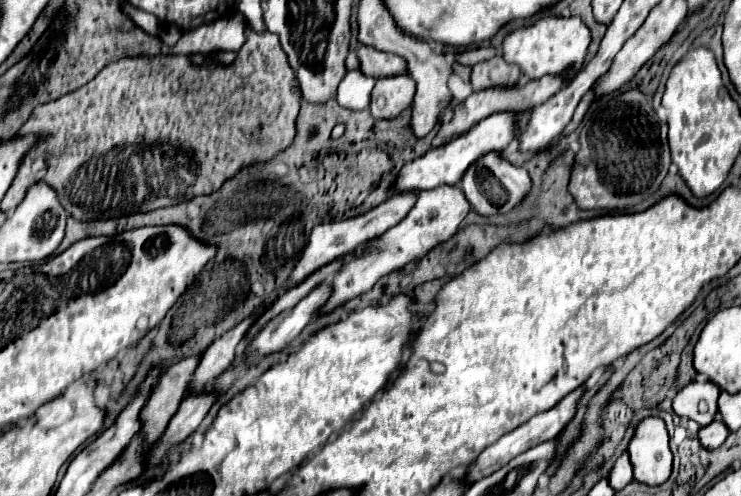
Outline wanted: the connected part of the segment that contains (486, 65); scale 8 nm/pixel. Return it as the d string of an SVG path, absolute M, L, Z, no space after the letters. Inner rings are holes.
M496 55L494 59L472 67L472 89L482 91L490 87L516 87L520 77L522 71L518 65L510 65L502 55Z

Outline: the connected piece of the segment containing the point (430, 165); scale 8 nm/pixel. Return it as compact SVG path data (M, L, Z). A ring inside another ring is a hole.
M512 111L494 113L486 119L482 119L466 135L458 135L458 137L446 141L444 145L430 149L426 155L418 157L416 161L406 163L400 169L398 179L392 183L392 193L420 193L426 189L436 189L440 185L456 185L472 163L476 163L478 159L482 159L484 155L488 155L492 151L504 151L508 147L508 143L514 137L514 123L516 123L516 113L512 113Z

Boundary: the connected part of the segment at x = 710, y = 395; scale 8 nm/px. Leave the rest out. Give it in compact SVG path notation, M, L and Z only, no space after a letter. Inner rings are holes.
M698 375L692 383L680 389L672 401L672 409L676 415L696 421L700 427L714 421L718 411L718 395L720 389L710 383L710 379Z

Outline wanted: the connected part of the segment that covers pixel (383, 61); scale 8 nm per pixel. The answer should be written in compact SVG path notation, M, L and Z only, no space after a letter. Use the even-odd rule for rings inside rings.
M366 45L358 49L358 61L360 61L360 71L376 79L406 73L406 67L402 67L402 59L398 59L398 55L386 55Z

